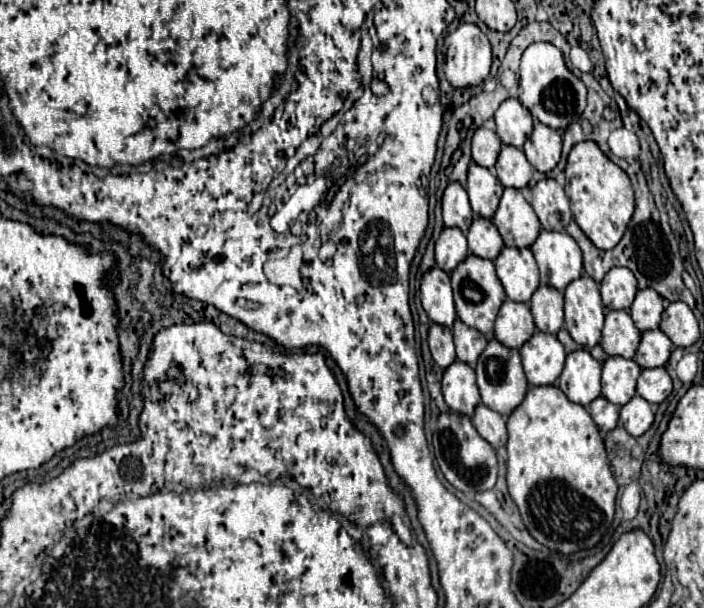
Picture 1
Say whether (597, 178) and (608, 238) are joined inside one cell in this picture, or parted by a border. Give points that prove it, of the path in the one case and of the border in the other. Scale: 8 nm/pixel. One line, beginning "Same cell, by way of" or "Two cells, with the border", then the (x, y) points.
Same cell, by way of (599, 205)

